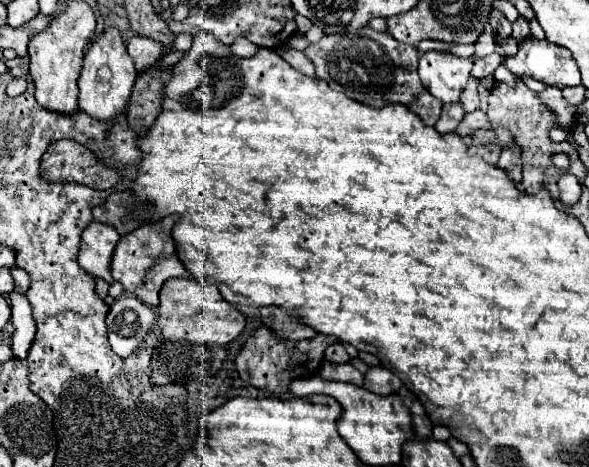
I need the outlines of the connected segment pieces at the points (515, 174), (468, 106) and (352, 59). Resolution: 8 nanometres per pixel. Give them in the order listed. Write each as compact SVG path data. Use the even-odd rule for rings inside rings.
M512 145L512 147L508 147L508 149L502 151L500 161L498 161L498 167L504 169L514 183L522 181L522 167L520 167L522 163L520 163L520 159L522 159L520 149L516 145Z
M470 77L468 91L464 91L464 95L460 97L460 103L462 103L466 113L472 113L472 111L478 109L478 91L476 91L476 87L478 87L478 81L474 77Z
M362 27L354 35L328 35L318 43L310 43L304 55L312 61L316 75L330 87L370 107L384 107L386 103L402 103L410 107L424 125L434 125L440 117L442 103L432 97L416 73L418 49L392 39L390 33L378 33L370 27ZM418 85L418 93L408 93Z

